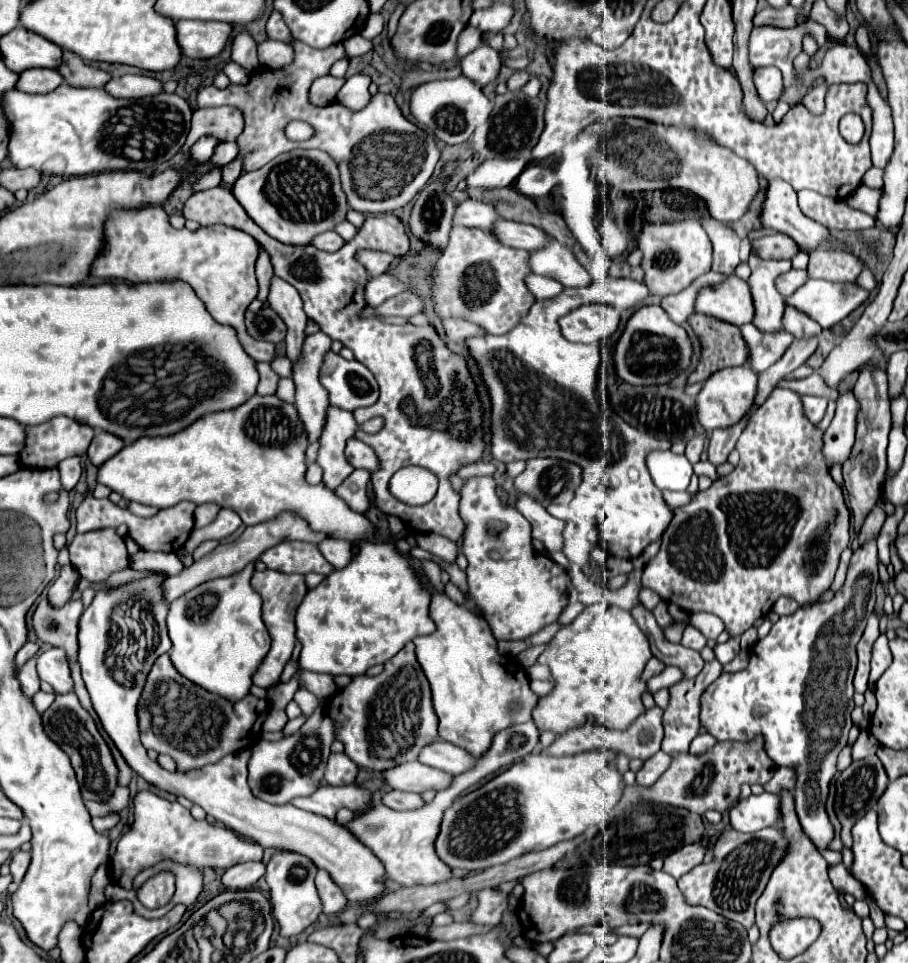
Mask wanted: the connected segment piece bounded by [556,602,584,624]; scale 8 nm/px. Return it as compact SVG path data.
M572 602L572 604L568 604L568 608L564 610L564 614L560 614L556 622L558 622L558 624L570 624L570 622L582 612L582 608L584 608L584 606L582 606L580 602Z

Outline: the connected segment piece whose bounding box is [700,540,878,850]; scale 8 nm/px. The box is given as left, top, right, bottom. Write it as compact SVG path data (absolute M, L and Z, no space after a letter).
M872 540L852 554L846 582L832 600L816 606L800 606L794 614L782 616L778 622L772 624L768 636L754 644L746 670L724 672L702 694L700 720L702 726L706 726L716 740L750 742L754 736L762 734L766 754L768 758L772 758L772 762L776 762L776 766L796 766L796 812L804 832L818 846L818 850L824 850L834 836L832 824L824 810L824 802L828 796L828 784L836 774L838 752L846 746L848 732L852 728L850 714L854 710L852 678L856 672L856 642L864 632L868 610L874 610L876 604L876 564L878 548L876 540Z

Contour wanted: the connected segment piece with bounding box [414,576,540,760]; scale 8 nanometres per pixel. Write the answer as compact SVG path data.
M426 576L424 584L432 592L430 616L436 622L436 632L418 636L414 644L418 662L432 688L440 740L464 748L478 760L488 752L492 738L500 730L532 720L532 710L540 698L530 690L526 672L514 660L500 662L498 642L484 618L466 606L454 604L446 594L438 594L430 588Z

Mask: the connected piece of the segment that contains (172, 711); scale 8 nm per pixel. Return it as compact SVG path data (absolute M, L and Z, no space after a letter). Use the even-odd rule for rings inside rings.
M162 654L150 670L138 702L140 740L146 750L172 756L178 762L178 770L186 772L214 764L226 754L254 746L266 714L268 702L264 704L260 698L248 694L234 704L216 694L210 694L180 676L172 666L170 656ZM164 704L174 704L174 708ZM254 730L257 730L257 738L253 734Z

